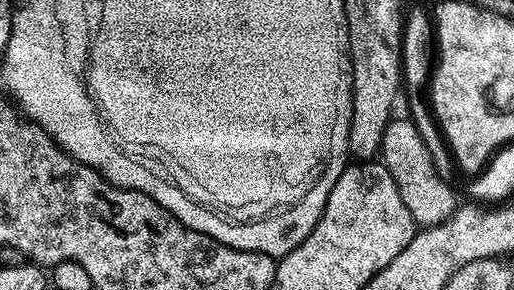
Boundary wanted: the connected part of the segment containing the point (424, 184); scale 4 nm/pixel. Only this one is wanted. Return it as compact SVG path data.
M395 116L391 118L388 128L384 128L380 161L388 168L388 172L392 172L392 180L396 180L400 197L404 199L408 212L412 212L415 227L435 226L453 216L460 199L454 195L453 185L436 172L432 154L409 117Z

